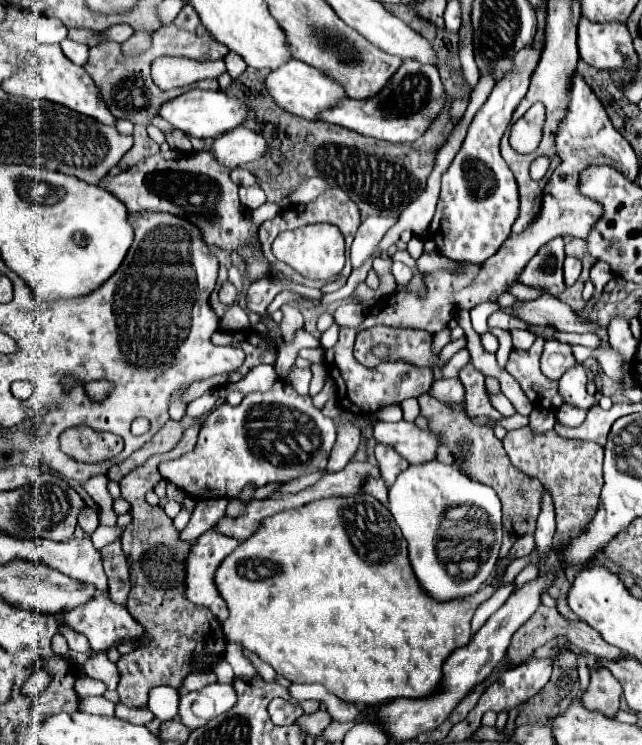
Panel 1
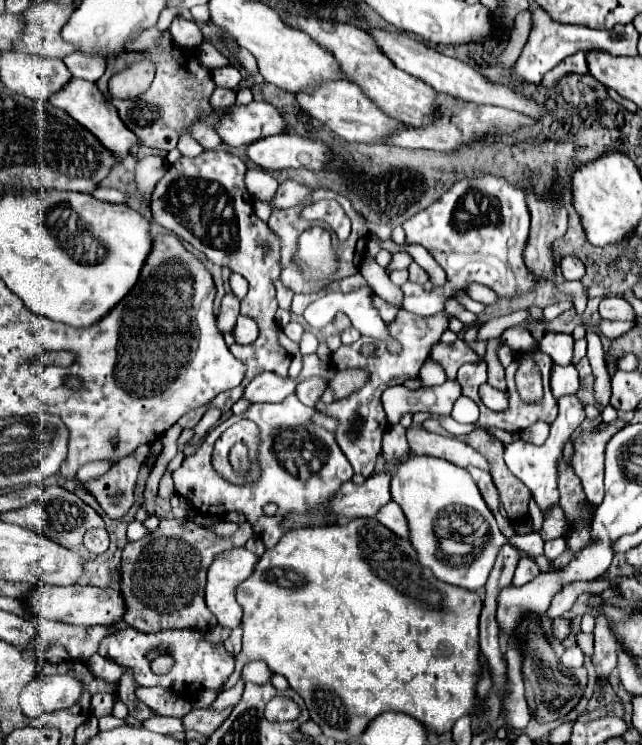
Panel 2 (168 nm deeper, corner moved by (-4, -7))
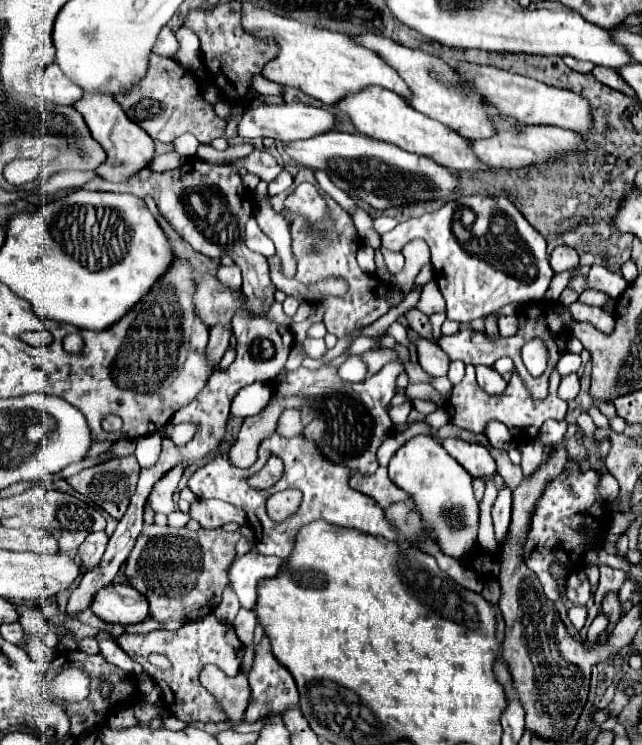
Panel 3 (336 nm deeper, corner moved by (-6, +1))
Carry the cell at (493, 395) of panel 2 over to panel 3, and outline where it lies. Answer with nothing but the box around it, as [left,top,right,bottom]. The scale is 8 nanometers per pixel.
[475,366,507,396]

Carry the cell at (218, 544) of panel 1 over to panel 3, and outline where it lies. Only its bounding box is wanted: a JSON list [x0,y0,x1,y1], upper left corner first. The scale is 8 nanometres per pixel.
[229,552,283,608]

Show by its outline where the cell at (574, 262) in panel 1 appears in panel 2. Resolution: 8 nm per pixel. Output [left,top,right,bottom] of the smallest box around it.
[561,256,585,280]

